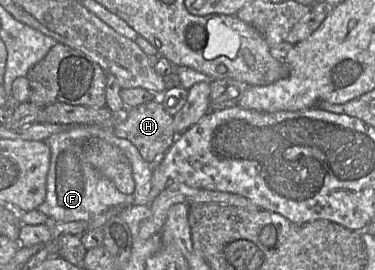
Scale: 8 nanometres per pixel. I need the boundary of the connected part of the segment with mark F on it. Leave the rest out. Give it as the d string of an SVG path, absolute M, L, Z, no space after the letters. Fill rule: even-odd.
M70 126L67 130L53 134L44 141L49 146L51 158L46 181L45 201L39 205L37 210L45 214L51 222L88 222L93 216L99 215L111 207L150 206L153 165L143 159L139 150L129 140L117 137L113 129L99 126ZM90 137L105 140L120 148L126 155L135 181L133 194L121 193L112 181L87 162L82 153L82 143Z

